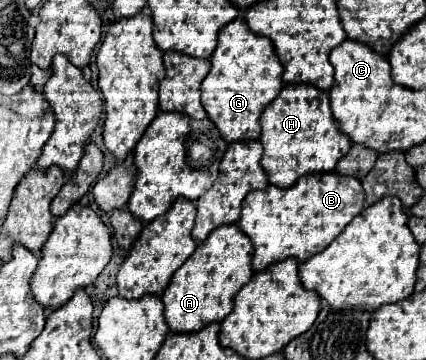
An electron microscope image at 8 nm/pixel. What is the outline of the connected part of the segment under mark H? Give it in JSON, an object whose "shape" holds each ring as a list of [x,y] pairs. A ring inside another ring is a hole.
{"shape":[[[285,86],[281,94],[261,114],[263,158],[261,168],[269,184],[279,188],[293,186],[305,174],[333,172],[335,164],[349,152],[351,142],[335,126],[329,94],[313,86]]]}

